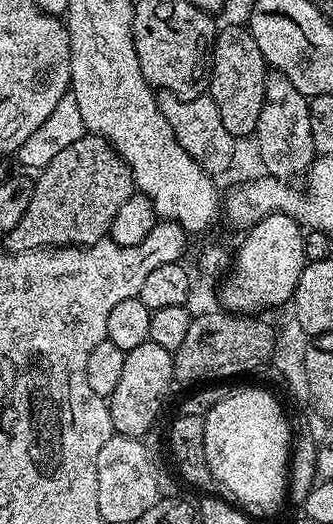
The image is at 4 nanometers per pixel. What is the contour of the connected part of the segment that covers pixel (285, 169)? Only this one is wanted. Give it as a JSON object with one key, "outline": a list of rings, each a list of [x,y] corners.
{"outline":[[[270,72],[265,84],[263,111],[259,111],[259,123],[255,134],[257,153],[261,165],[268,176],[280,181],[296,182],[296,177],[304,178],[308,174],[314,160],[313,132],[311,131],[310,98],[295,91],[291,79],[281,73]]]}

